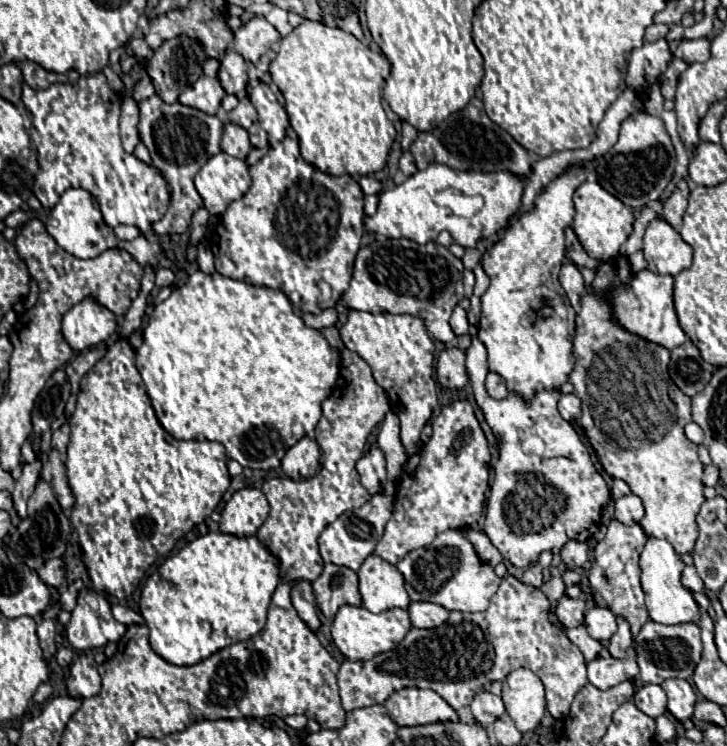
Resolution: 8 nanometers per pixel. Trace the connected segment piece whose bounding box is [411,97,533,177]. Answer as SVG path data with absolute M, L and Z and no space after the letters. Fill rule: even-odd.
M473 97L465 109L449 115L449 133L447 119L439 123L435 129L419 133L417 141L411 145L411 153L415 155L417 167L425 169L429 163L445 163L457 171L513 171L515 175L529 175L529 167L533 165L531 153L527 153L507 131L497 127L487 113L483 111L483 101Z

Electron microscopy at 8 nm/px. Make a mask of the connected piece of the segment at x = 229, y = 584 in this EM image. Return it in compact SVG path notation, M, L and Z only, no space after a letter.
M207 533L197 537L179 553L169 555L163 565L149 575L141 589L139 611L149 627L149 643L153 651L173 665L195 665L227 645L251 639L267 621L267 607L277 583L277 559L257 537L235 537L227 533Z

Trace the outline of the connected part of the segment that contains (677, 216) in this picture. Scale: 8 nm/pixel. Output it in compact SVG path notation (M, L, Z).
M681 181L681 185L673 189L671 197L663 205L663 219L675 229L679 229L685 211L687 211L687 191L685 191L685 181Z

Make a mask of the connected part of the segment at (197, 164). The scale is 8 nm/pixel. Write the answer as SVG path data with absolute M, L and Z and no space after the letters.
M151 95L149 99L141 101L139 111L141 111L139 135L151 153L151 159L153 159L151 165L155 165L161 171L161 175L167 179L171 187L171 207L165 213L163 221L153 225L155 232L151 229L150 233L154 235L185 233L191 225L193 211L197 211L203 205L203 199L193 185L193 177L209 157L221 151L219 141L221 141L223 123L215 115L207 115L199 109L193 109L181 103L169 105L157 95Z

